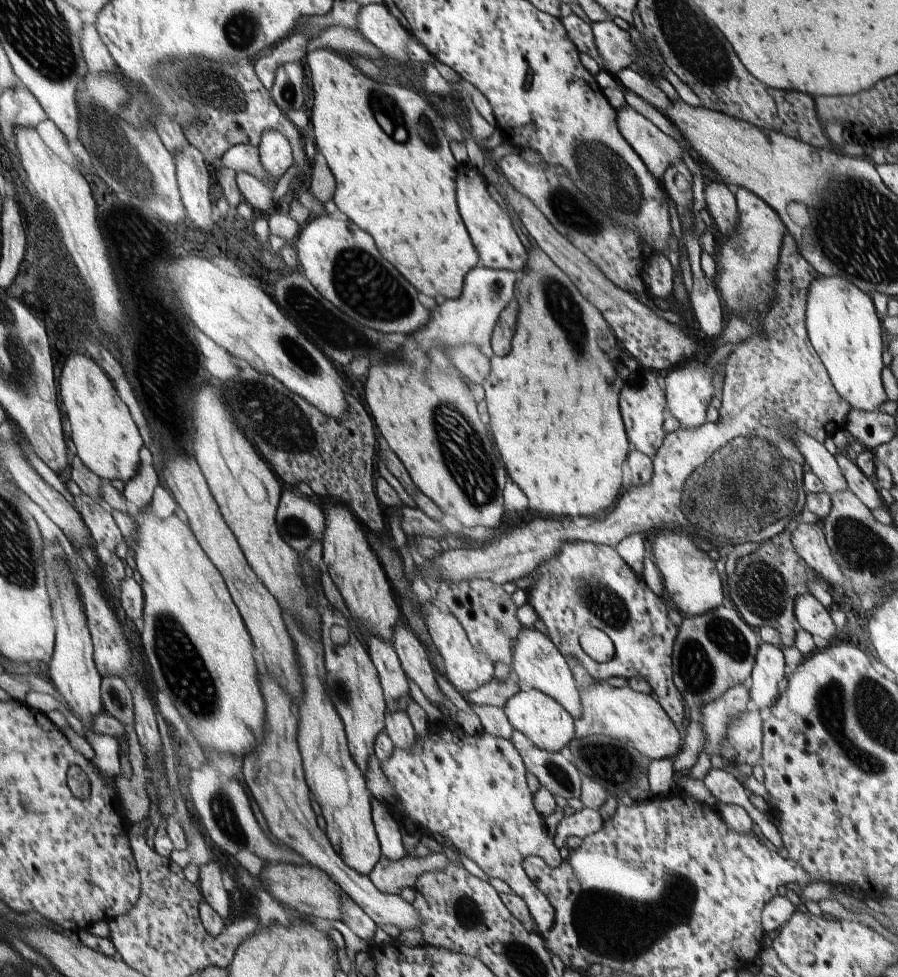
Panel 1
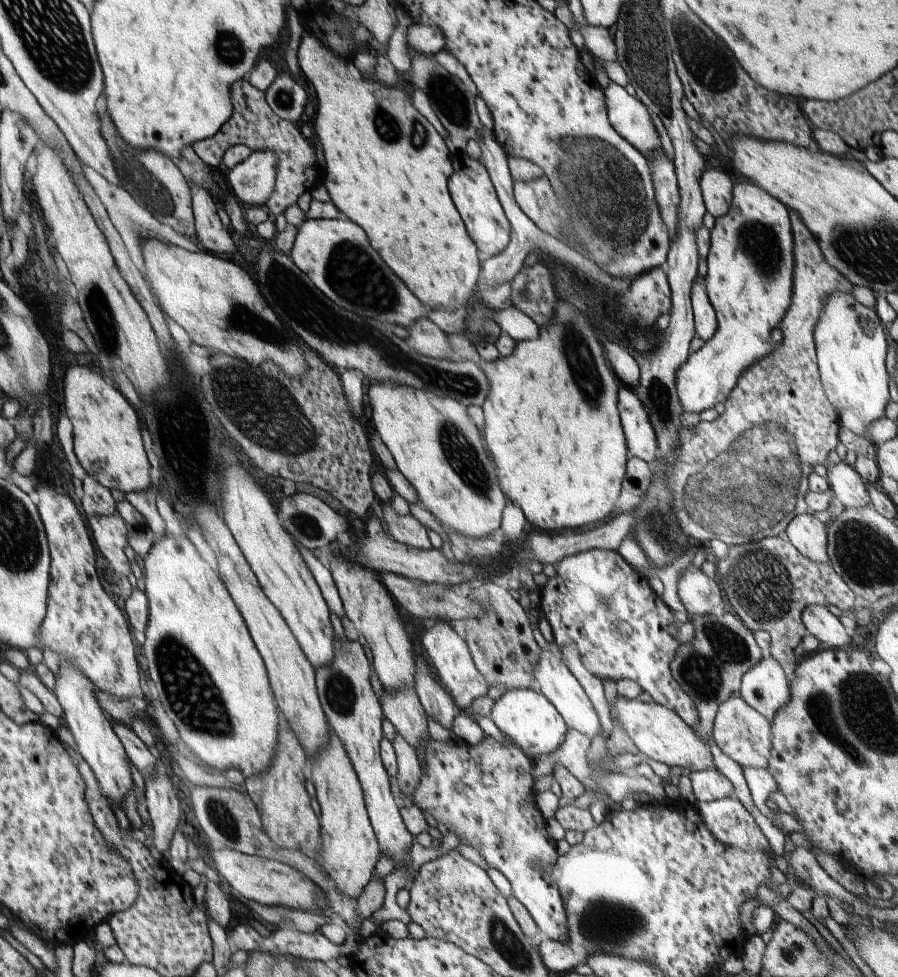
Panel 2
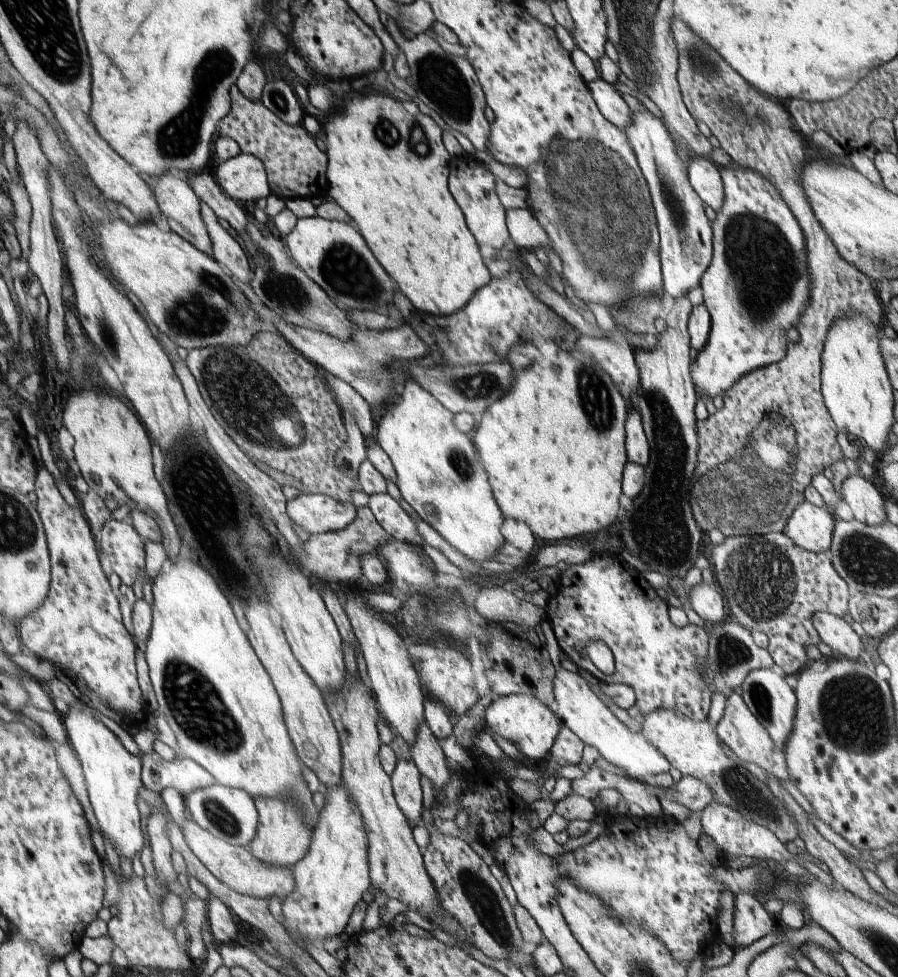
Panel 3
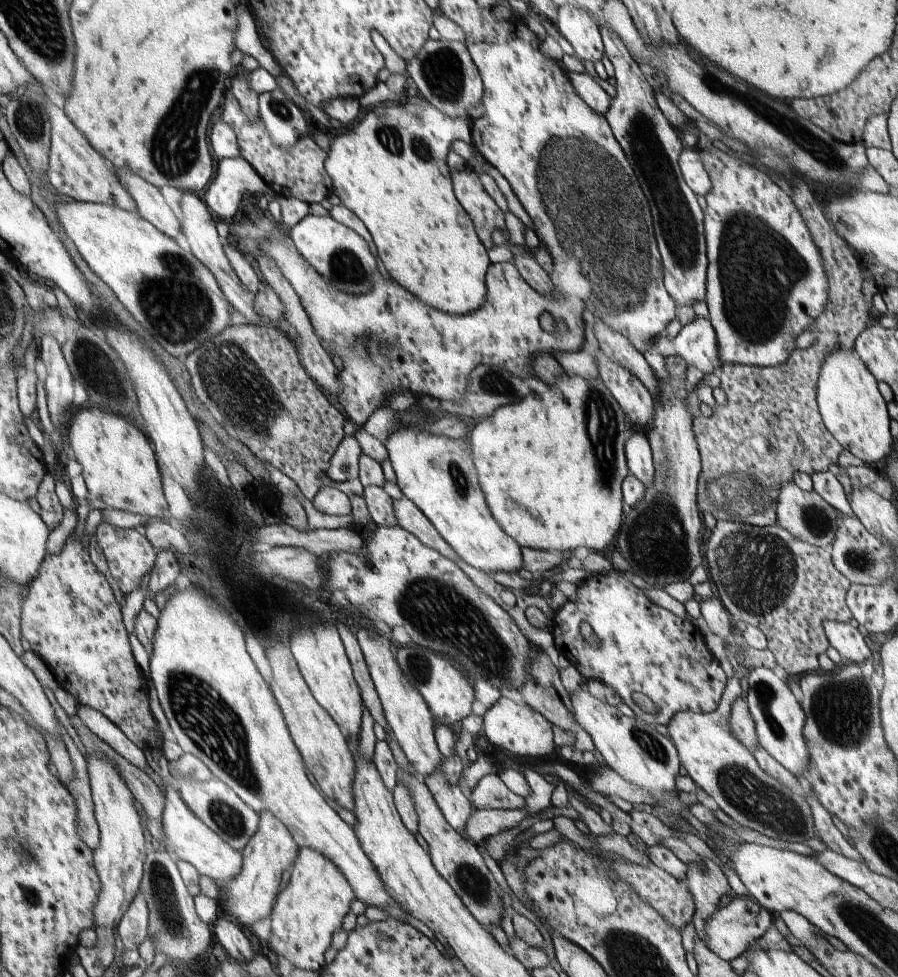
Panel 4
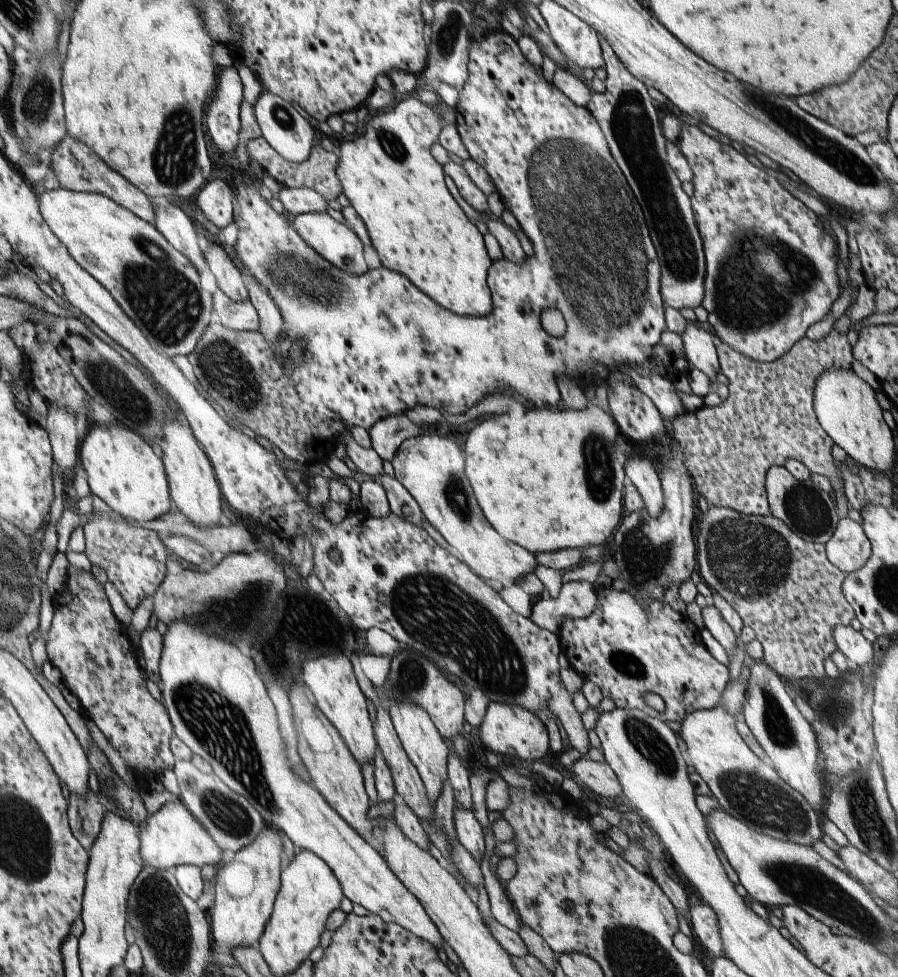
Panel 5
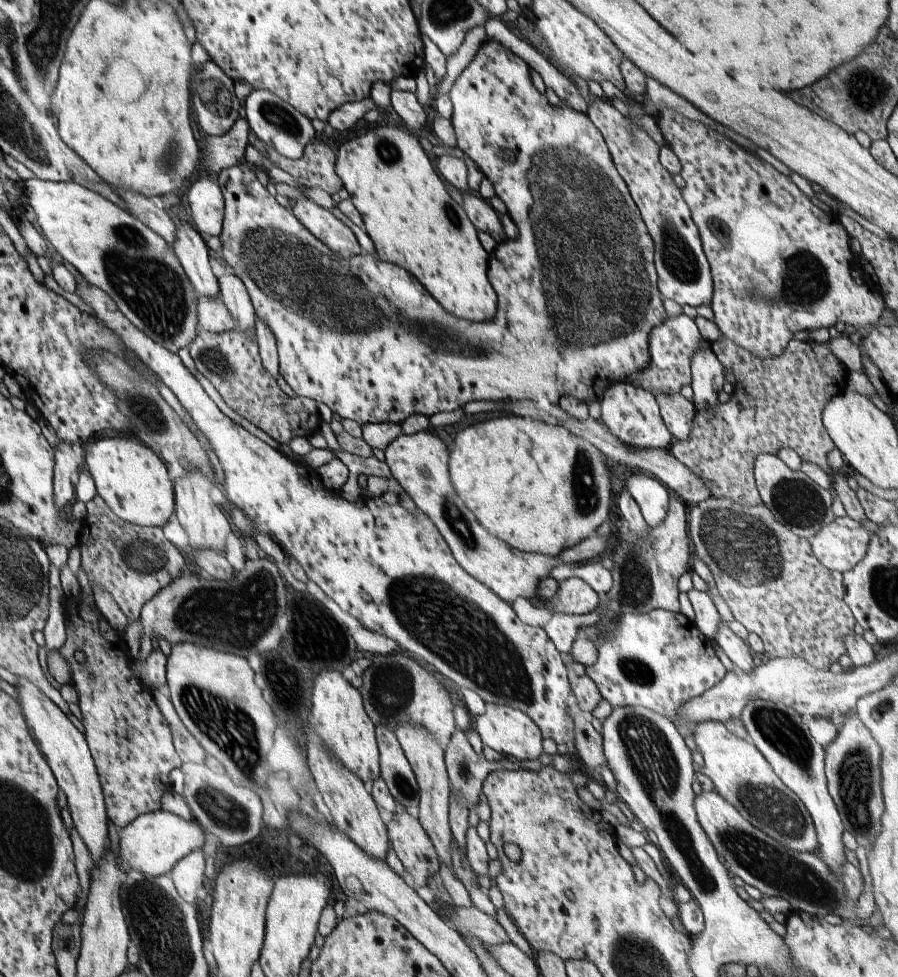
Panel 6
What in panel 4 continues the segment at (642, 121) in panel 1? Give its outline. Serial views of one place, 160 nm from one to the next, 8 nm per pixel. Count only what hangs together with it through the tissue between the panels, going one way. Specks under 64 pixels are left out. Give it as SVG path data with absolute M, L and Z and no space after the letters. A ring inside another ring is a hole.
M568 72L567 75L580 98L598 114L605 115L610 108L612 98L600 87L600 84L587 72Z

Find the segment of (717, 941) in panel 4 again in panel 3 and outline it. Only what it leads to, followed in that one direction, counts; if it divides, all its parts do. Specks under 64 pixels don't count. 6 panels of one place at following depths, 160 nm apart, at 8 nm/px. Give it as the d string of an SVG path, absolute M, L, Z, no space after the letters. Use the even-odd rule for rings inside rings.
M742 893L735 897L733 914L735 948L733 950L750 946L754 941L771 933L774 928L770 913L756 897Z

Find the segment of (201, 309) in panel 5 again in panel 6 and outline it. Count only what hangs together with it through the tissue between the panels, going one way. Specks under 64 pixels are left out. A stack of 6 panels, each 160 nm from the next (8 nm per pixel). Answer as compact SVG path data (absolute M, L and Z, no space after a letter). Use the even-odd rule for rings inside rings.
M30 179L27 181L26 205L28 213L35 215L42 236L56 248L63 260L75 266L86 280L104 290L126 318L148 335L156 344L176 353L180 348L189 346L198 334L197 302L199 296L194 285L185 273L179 258L172 254L164 237L156 234L135 215L123 209L104 195L68 181L43 181Z

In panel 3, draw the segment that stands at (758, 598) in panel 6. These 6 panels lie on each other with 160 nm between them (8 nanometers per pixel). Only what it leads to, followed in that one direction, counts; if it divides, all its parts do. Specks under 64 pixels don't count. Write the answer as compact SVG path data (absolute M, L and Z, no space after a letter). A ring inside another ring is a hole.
M770 533L764 536L744 536L744 538L726 538L722 545L712 550L712 564L716 570L715 582L719 584L721 595L730 604L732 614L738 622L749 631L762 631L769 638L767 651L775 662L775 666L783 674L798 675L810 659L804 652L805 646L818 644L819 634L812 625L811 618L815 612L826 611L839 617L847 613L849 586L836 572L831 557L826 553L813 553L796 546L788 535Z

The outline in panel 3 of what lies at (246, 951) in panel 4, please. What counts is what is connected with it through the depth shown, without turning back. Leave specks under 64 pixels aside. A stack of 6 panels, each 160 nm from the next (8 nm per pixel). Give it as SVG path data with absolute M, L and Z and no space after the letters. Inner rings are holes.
M209 892L207 901L207 921L216 941L234 944L236 924L232 911L215 894Z

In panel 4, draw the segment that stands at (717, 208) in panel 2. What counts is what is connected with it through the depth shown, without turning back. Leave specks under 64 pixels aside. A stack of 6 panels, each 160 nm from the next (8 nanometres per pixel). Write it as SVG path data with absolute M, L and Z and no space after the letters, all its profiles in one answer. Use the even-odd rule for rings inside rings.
M685 146L679 158L679 165L684 180L696 194L706 196L711 191L711 180L708 171L696 152L696 148Z

